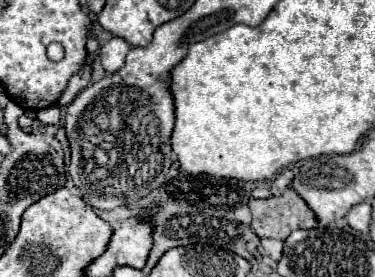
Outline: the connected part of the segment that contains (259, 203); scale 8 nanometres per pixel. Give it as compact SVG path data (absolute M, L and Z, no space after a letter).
M286 189L280 197L268 197L268 199L252 199L248 203L250 211L252 211L252 229L254 233L264 239L264 237L272 237L272 239L286 239L294 229L314 229L318 225L312 209L306 205L306 201L294 191L294 189Z

